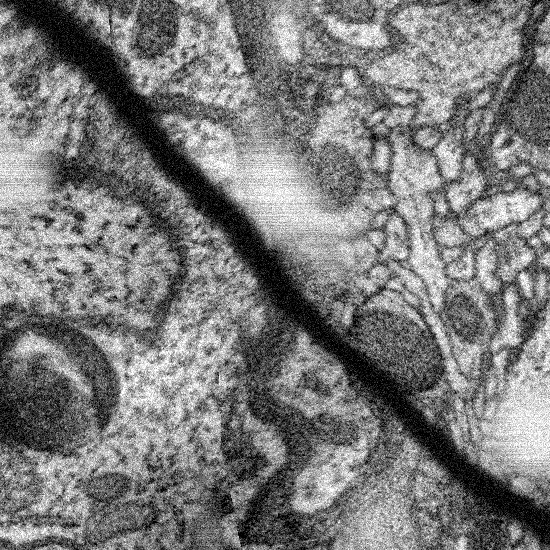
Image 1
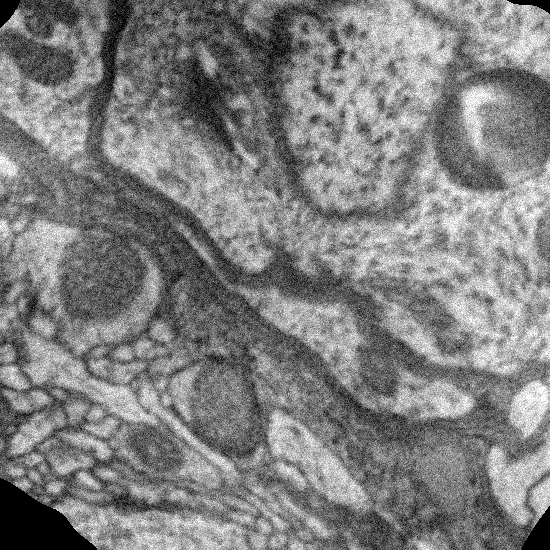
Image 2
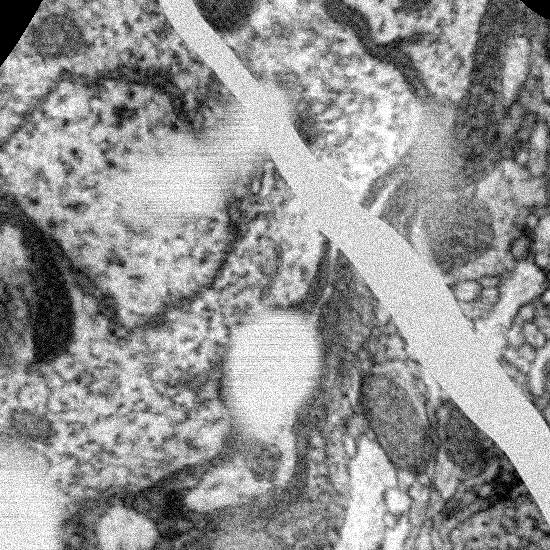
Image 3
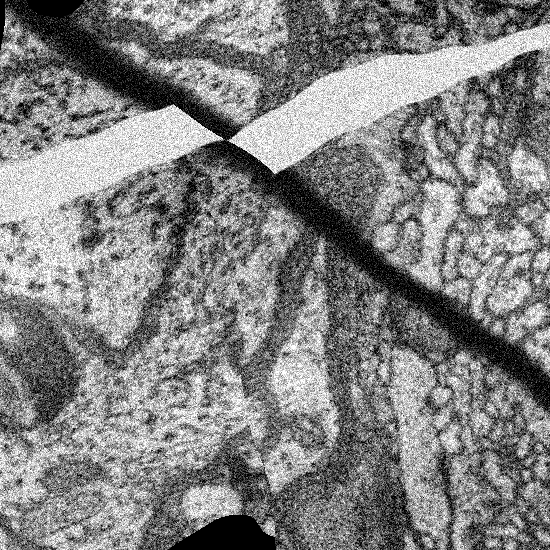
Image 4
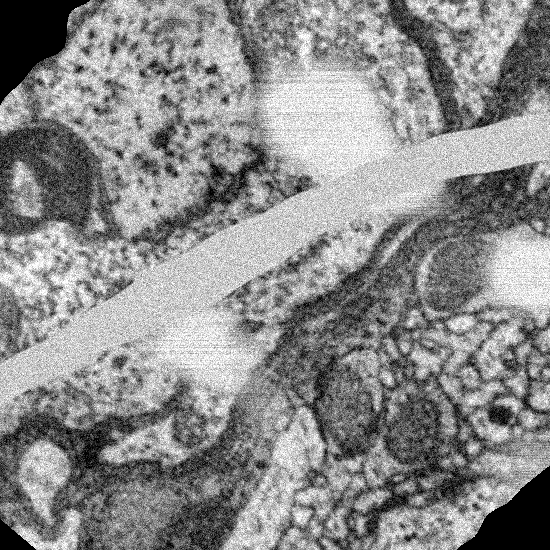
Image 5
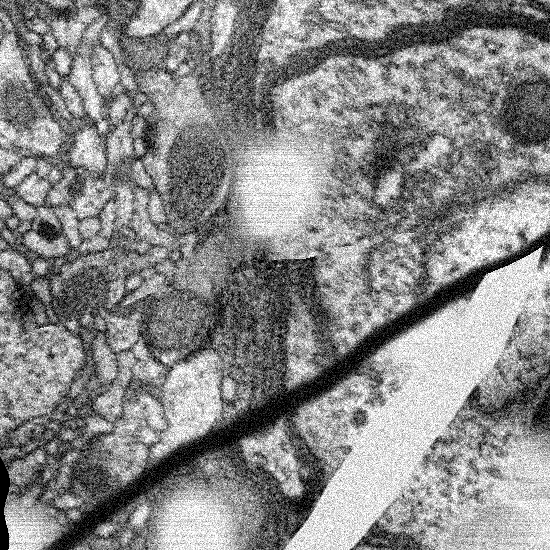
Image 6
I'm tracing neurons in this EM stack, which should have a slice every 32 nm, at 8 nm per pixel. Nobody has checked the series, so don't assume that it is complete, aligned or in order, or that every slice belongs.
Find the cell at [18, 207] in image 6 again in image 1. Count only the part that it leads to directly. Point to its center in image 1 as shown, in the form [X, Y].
[531, 226]

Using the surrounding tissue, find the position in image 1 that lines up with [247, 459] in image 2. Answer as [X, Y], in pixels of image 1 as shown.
[437, 386]

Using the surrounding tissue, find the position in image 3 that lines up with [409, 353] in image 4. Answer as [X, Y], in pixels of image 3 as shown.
[377, 445]

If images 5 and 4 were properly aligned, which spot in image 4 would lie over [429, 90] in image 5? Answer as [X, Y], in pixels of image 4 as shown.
[231, 71]

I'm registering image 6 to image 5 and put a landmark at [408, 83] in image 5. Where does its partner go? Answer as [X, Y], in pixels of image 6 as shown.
[328, 91]

